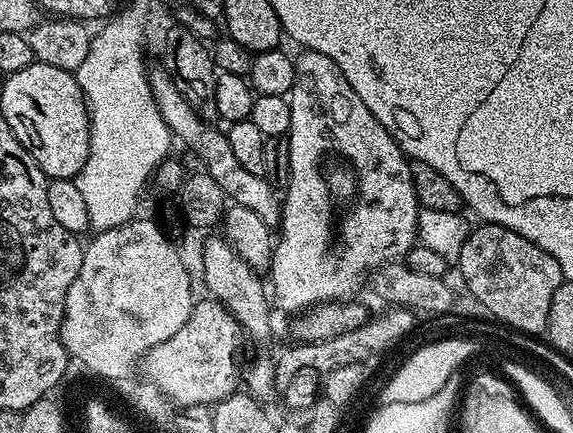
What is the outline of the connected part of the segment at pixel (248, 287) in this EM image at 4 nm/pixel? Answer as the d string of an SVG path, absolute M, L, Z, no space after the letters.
M222 235L211 236L203 244L203 280L211 291L208 292L210 299L220 303L250 339L252 336L255 340L263 340L270 334L272 301L269 299L264 277L251 268L249 262L241 258L241 254L235 252Z

